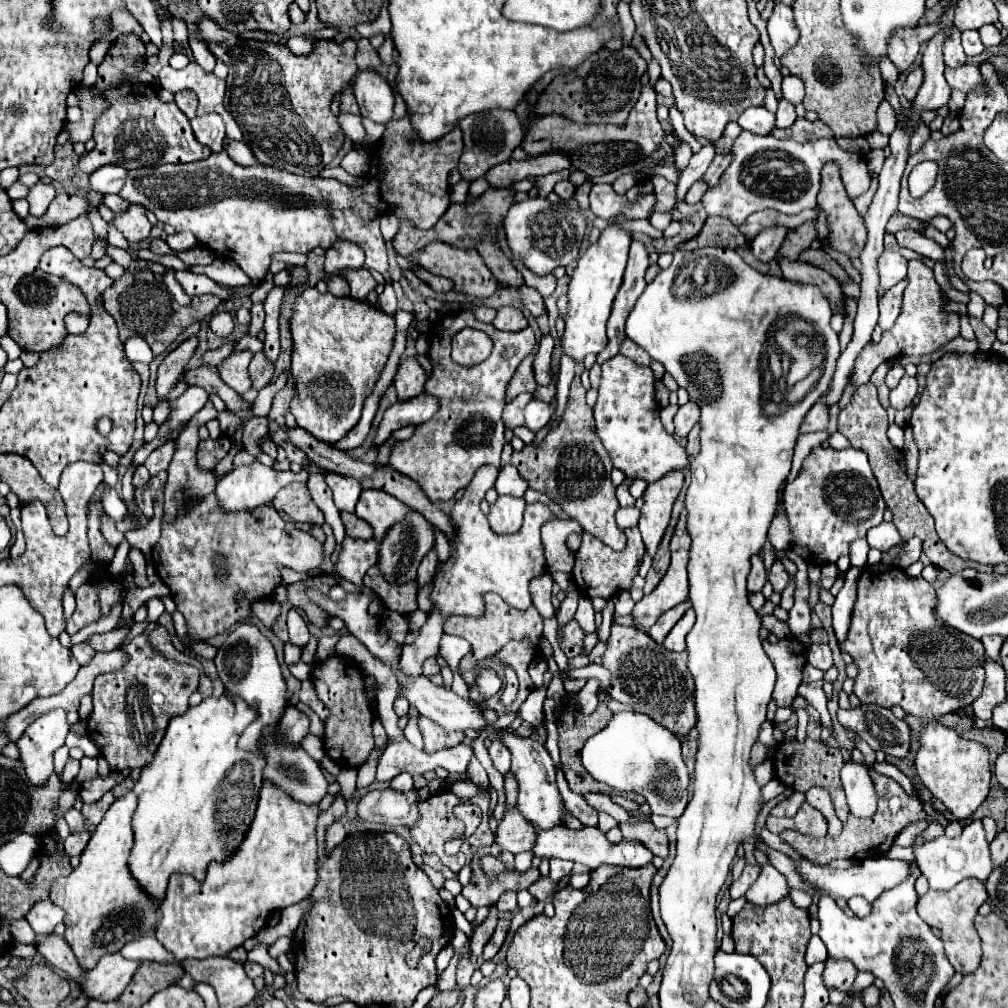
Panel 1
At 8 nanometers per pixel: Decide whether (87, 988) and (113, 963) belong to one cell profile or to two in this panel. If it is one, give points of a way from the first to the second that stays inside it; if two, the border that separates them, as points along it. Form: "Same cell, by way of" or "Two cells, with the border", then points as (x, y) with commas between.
Same cell, by way of (105, 981)

